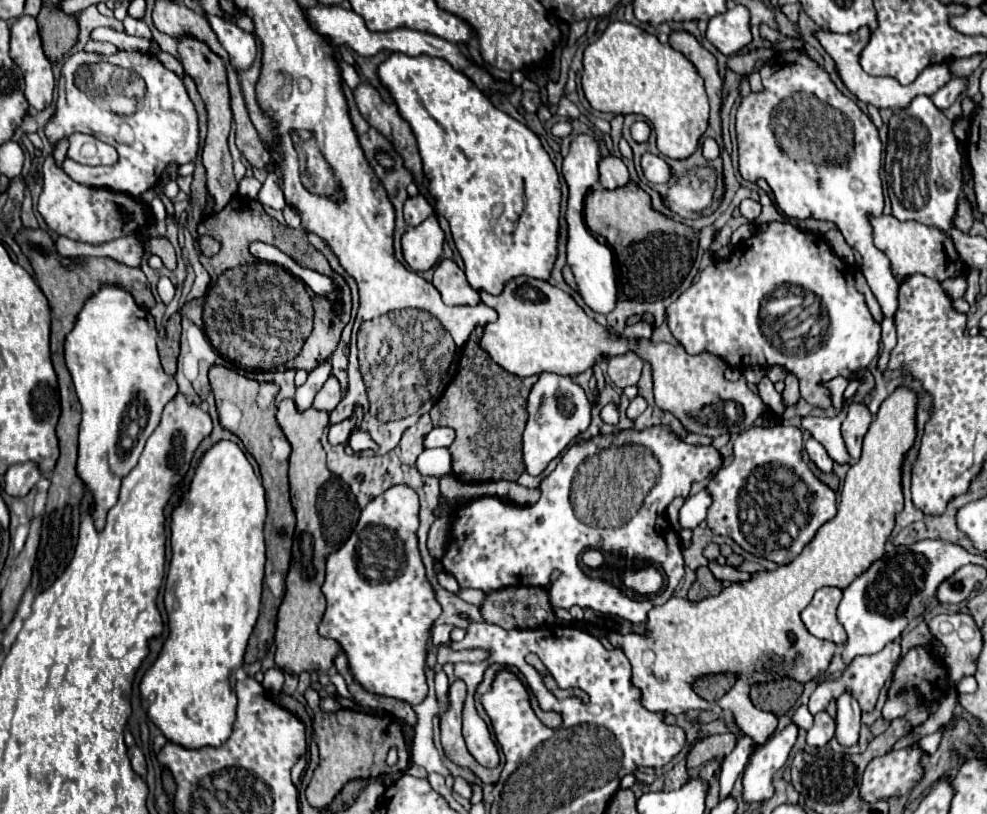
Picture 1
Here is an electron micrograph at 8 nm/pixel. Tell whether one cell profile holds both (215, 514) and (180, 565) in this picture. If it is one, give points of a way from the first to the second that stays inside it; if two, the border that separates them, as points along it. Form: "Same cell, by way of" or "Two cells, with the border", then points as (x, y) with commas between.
Same cell, by way of (201, 537)

